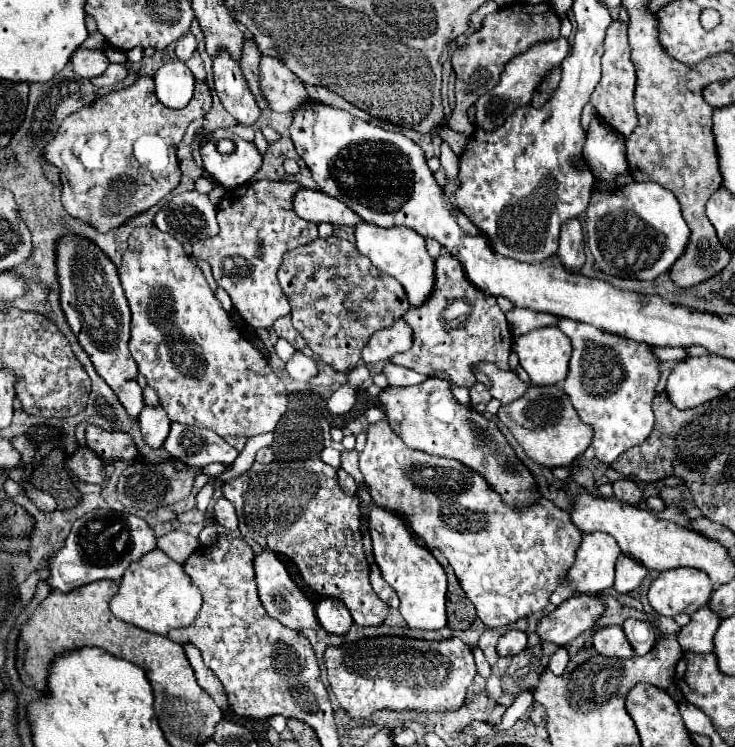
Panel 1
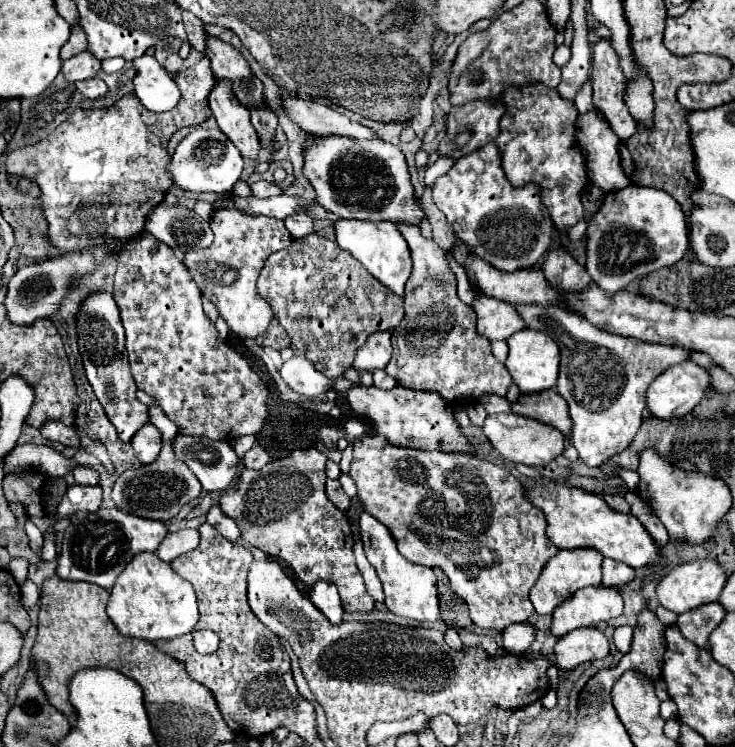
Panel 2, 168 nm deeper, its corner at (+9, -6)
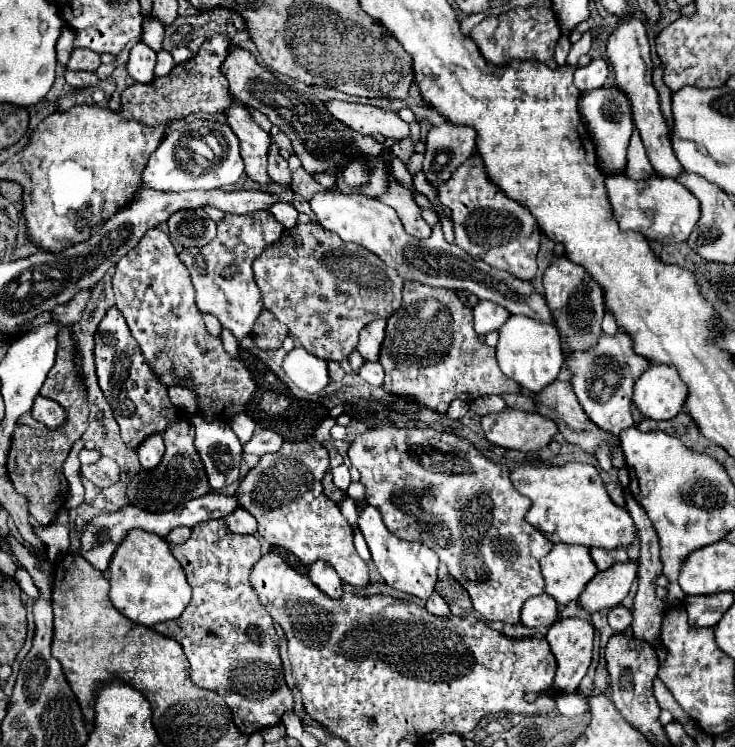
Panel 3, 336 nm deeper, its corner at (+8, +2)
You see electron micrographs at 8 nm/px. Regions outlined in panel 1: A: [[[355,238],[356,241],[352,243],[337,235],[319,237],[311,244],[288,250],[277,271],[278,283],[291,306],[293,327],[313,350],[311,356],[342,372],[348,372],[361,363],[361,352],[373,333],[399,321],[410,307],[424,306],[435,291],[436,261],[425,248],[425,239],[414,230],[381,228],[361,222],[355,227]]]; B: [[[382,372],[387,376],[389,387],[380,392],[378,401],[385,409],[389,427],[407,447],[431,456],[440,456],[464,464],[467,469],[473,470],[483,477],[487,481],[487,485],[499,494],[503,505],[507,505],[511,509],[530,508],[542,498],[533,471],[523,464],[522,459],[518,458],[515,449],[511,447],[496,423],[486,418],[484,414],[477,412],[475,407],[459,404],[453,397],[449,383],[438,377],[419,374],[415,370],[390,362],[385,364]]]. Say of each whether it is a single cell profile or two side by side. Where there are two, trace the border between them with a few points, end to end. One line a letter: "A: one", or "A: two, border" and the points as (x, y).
A: two, border (354, 242), (359, 252), (365, 255), (382, 271), (398, 281), (404, 290), (410, 306)
B: two, border (430, 377), (415, 385), (389, 386)

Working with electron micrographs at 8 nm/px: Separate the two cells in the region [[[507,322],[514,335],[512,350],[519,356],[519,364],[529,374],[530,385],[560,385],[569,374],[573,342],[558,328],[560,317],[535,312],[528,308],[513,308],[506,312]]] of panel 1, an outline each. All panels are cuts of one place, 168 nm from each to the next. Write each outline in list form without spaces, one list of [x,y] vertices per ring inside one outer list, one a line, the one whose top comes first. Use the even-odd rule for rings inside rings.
[[[513,308],[506,312],[507,322],[514,337],[526,334],[530,330],[546,328],[546,326],[558,326],[560,317],[554,314],[535,312],[528,308]]]
[[[546,326],[530,330],[526,334],[514,337],[512,350],[519,356],[519,364],[529,374],[530,385],[560,385],[569,374],[569,361],[572,356],[573,342],[558,326]]]

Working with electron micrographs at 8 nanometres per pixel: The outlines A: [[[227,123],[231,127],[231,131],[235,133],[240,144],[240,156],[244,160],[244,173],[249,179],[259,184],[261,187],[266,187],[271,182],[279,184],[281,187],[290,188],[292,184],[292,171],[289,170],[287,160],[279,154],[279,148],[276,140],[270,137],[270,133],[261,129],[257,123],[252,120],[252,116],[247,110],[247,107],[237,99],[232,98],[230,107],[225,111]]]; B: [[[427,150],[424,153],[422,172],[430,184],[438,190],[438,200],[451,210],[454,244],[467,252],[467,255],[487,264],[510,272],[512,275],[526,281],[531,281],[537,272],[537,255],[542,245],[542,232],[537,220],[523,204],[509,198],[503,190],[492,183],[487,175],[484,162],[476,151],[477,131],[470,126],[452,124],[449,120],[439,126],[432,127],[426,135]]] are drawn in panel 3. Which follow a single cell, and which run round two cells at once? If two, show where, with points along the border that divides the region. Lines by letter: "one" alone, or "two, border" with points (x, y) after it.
A: two, border (270, 137), (267, 151), (267, 175), (272, 181)
B: two, border (475, 152), (455, 170), (437, 189)

